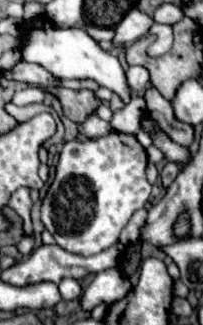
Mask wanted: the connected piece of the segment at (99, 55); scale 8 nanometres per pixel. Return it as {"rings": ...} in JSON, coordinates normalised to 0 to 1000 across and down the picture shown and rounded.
{"rings":[[[182,58],[123,77],[123,138],[103,151],[113,188],[133,194],[192,194],[241,225],[261,225],[281,243],[458,243],[498,268],[547,274],[596,298],[596,311],[626,323],[645,311],[645,268],[626,262],[616,212],[596,206],[586,182],[547,163],[507,157],[478,126],[458,126],[419,95],[399,89],[271,89],[271,77],[241,58]]]}

